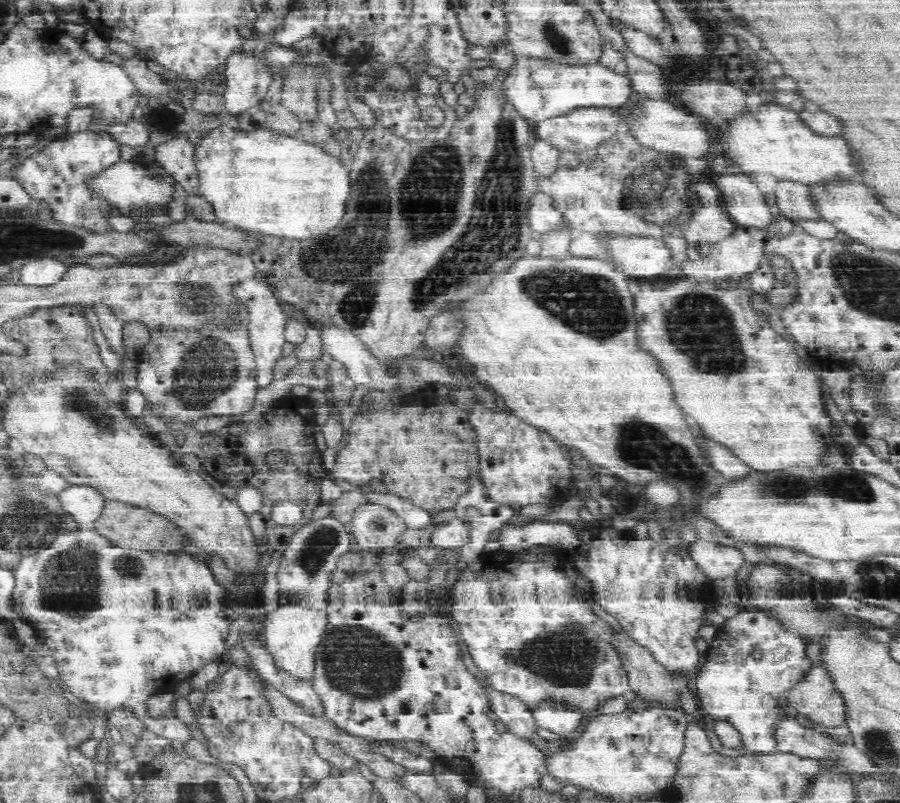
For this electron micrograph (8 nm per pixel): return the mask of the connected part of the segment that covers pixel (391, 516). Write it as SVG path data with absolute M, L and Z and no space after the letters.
M368 502L354 511L348 528L353 545L380 552L398 545L408 525L390 507Z

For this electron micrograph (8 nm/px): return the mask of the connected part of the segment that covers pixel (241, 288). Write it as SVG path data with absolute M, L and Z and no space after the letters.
M263 279L246 280L234 284L231 294L234 294L250 307L250 342L254 359L255 390L268 388L276 380L276 362L281 359L282 346L286 344L284 336L287 315L281 309L281 301L274 294L272 286L268 286Z

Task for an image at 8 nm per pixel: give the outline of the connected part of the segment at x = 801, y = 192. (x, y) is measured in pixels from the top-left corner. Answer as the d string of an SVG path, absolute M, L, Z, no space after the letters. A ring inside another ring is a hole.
M780 180L776 188L776 203L780 214L797 222L800 218L804 220L823 220L821 210L813 198L812 186L792 180Z

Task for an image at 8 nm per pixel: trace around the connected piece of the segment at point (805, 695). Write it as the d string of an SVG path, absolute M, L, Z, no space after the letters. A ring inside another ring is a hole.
M816 666L811 671L808 679L797 687L790 697L794 704L792 706L810 721L825 727L838 727L845 725L847 720L848 705L846 705L845 695L839 692L837 680L825 666Z

